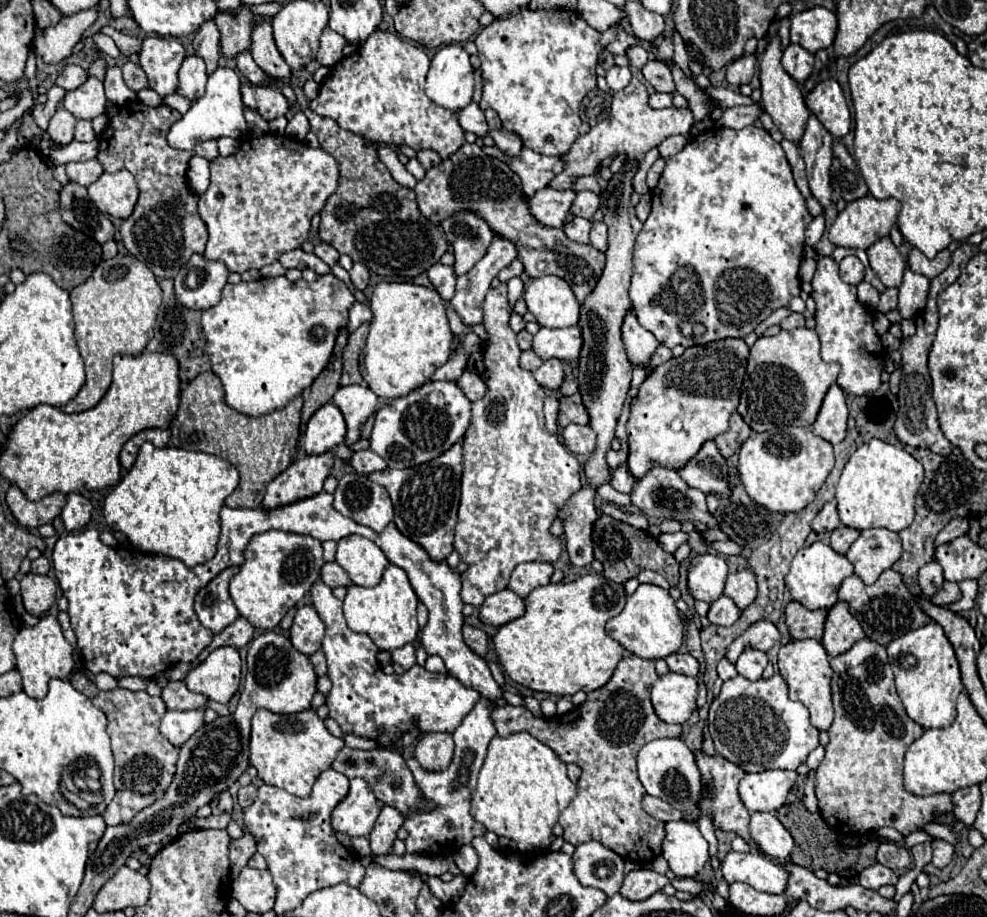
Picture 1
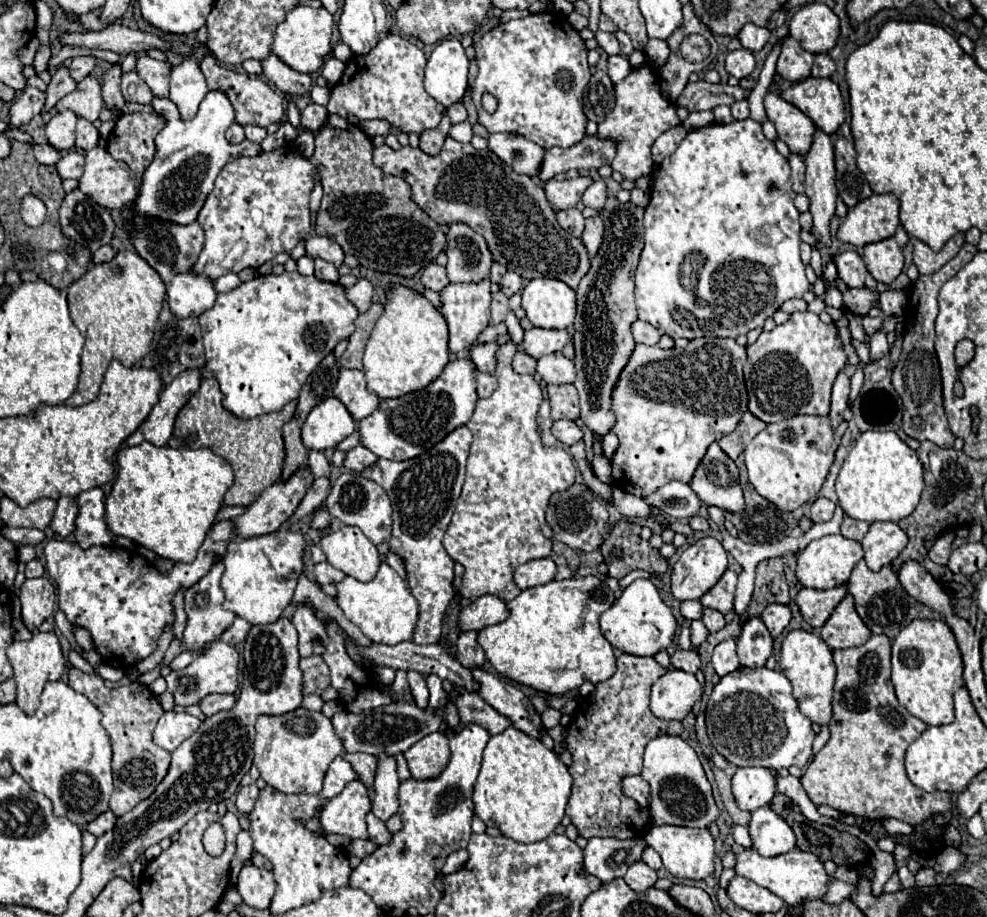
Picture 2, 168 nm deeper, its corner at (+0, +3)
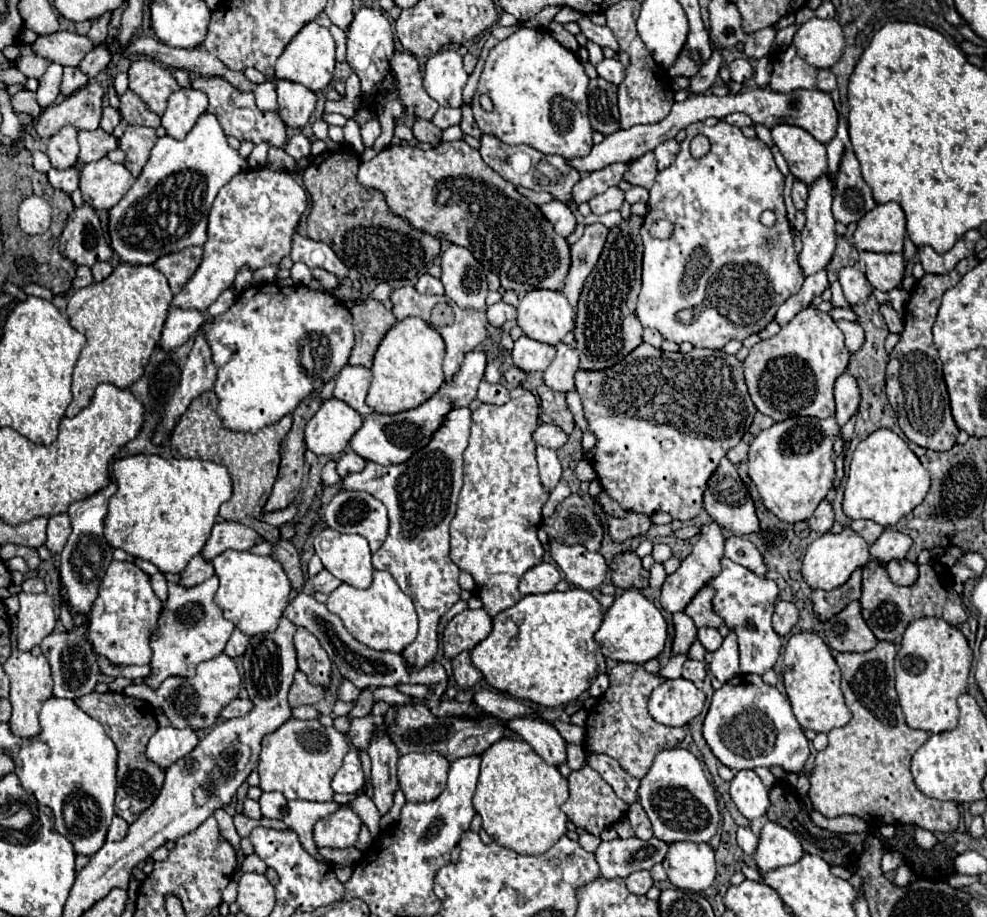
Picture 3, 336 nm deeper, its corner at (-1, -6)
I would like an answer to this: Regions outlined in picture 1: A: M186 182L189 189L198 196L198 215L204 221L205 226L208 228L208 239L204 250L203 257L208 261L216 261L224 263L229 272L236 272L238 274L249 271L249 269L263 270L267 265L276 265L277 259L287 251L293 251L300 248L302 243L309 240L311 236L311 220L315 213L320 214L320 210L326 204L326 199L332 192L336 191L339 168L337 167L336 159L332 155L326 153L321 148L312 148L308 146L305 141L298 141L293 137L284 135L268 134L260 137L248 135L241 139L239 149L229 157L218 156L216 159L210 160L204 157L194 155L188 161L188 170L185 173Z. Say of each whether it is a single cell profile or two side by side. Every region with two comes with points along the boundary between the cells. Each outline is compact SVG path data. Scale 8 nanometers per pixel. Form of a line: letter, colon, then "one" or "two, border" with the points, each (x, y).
A: two, border (211, 162), (209, 164), (209, 184), (199, 198)

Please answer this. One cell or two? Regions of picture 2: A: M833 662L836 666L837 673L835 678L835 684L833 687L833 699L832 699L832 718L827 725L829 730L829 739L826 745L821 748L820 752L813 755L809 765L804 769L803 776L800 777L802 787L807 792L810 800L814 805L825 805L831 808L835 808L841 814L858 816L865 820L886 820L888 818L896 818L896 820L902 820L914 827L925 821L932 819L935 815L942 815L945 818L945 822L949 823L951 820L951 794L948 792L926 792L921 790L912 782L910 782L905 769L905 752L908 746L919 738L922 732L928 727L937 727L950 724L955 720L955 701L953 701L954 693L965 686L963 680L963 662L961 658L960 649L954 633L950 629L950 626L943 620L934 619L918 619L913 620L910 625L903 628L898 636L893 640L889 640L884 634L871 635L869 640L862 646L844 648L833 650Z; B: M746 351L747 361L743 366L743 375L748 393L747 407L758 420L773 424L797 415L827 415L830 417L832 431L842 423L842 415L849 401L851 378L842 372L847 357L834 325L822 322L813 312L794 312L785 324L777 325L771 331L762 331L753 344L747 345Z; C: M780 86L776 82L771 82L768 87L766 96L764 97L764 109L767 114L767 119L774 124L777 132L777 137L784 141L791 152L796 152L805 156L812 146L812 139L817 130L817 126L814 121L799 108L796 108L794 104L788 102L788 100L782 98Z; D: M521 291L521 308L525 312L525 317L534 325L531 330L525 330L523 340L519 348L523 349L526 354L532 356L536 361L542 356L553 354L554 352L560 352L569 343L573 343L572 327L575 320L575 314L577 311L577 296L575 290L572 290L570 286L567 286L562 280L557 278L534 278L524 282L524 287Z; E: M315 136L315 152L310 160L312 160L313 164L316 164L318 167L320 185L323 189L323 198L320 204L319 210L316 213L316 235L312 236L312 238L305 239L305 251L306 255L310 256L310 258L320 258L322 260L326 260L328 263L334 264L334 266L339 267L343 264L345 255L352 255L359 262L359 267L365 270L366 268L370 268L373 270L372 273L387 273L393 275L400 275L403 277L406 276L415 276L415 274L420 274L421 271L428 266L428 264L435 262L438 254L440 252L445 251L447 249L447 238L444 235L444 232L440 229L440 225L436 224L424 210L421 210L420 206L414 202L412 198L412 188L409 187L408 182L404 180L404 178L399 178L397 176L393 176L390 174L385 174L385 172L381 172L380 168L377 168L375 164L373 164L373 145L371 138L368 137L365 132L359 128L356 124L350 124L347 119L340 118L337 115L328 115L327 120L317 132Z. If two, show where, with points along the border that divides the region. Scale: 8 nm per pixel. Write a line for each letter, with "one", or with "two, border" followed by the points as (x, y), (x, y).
A: two, border (891, 640), (890, 680), (895, 697), (910, 713), (921, 719), (928, 726)
B: two, border (841, 371), (835, 376), (831, 385), (829, 412), (827, 415)
C: one
D: two, border (534, 327), (568, 328), (570, 330)
E: two, border (316, 235), (330, 237), (345, 254)

